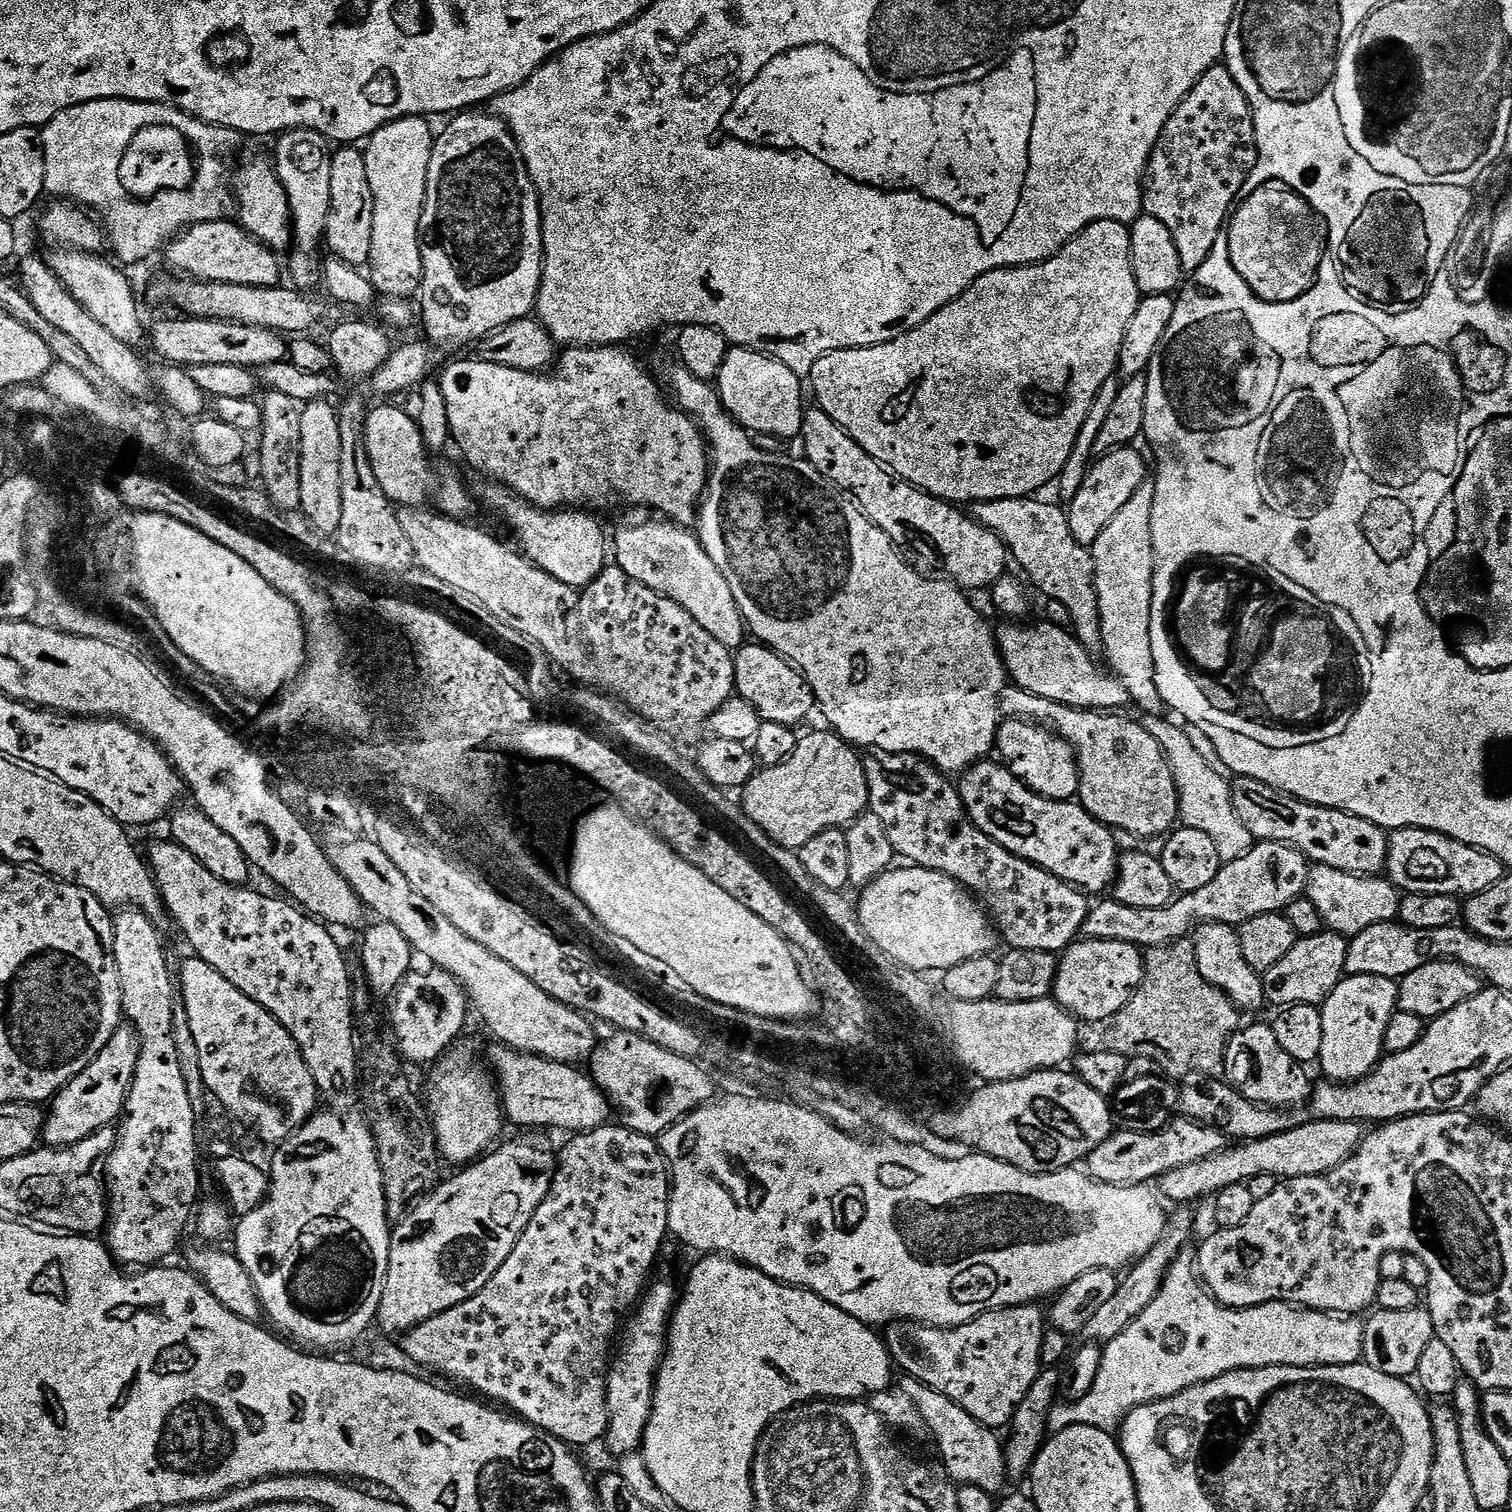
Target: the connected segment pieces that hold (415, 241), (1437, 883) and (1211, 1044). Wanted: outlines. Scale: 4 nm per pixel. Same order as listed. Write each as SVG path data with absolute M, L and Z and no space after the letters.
M407 116L401 120L390 122L386 126L382 126L379 130L369 136L363 145L362 151L366 158L366 174L370 178L370 190L374 193L374 242L370 242L370 258L366 265L367 275L370 277L372 284L376 287L377 293L384 298L412 298L420 291L420 282L424 278L424 267L422 266L422 254L420 253L420 245L422 243L422 233L420 231L420 219L424 213L424 203L426 202L426 174L430 166L430 158L432 157L432 145L434 143L434 131L427 119L418 116Z
M1398 828L1388 837L1387 879L1401 893L1446 894L1457 898L1477 896L1506 875L1506 866L1497 856L1451 840L1442 832L1421 828Z
M1185 938L1163 948L1149 948L1144 952L1144 981L1130 1002L1126 1002L1126 1006L1122 1006L1122 1010L1118 1010L1118 1014L1107 1021L1104 1040L1108 1044L1105 1045L1107 1051L1129 1058L1148 1056L1163 1066L1169 1062L1180 1064L1184 1059L1204 1060L1216 1051L1219 1053L1241 1027L1239 1015L1241 1013L1236 1005L1213 984L1206 982L1206 978L1202 978L1196 961L1196 945L1191 939Z

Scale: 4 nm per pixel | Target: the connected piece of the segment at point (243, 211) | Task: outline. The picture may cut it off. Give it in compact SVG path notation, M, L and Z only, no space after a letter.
M252 160L240 168L240 173L234 176L234 200L240 204L238 223L260 243L273 250L291 249L293 245L293 211L290 194L283 189L283 184L276 176L273 161Z

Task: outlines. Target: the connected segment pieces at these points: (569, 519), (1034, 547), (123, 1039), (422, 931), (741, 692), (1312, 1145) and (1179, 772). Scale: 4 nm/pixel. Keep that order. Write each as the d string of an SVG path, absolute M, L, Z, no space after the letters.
M495 482L487 485L489 488L484 492L484 500L501 516L512 528L520 542L519 549L532 563L536 564L551 577L557 578L564 585L580 590L588 585L590 581L606 566L606 538L601 524L593 517L593 513L581 509L540 509L532 504L526 503L521 496L516 495L508 488Z
M1021 498L1018 500L986 500L983 502L976 502L971 505L970 515L973 520L978 521L982 527L988 528L994 534L998 534L1005 545L1007 545L1011 559L1013 561L1016 560L1018 563L1024 567L1023 575L1025 577L1032 576L1031 583L1034 585L1036 583L1036 588L1038 591L1044 595L1044 598L1048 600L1057 600L1058 602L1062 602L1062 605L1066 606L1066 609L1070 610L1070 618L1072 619L1071 631L1074 635L1079 638L1082 642L1082 646L1088 652L1093 654L1099 653L1101 649L1104 647L1104 642L1102 640L1102 618L1100 617L1100 611L1098 610L1098 590L1096 589L1096 567L1094 566L1094 562L1092 561L1091 551L1085 545L1080 544L1078 542L1078 538L1074 538L1074 534L1070 534L1070 522L1068 521L1068 513L1065 511L1063 507L1059 503L1056 504L1047 504L1044 500L1036 500L1040 498Z
M121 1026L110 1038L106 1050L67 1084L51 1101L44 1121L42 1140L53 1148L69 1148L71 1144L82 1142L88 1136L101 1132L104 1128L115 1125L121 1119L124 1104L128 1101L136 1067L140 1058L140 1038L135 1028Z
M375 839L348 840L341 848L329 847L327 853L338 874L342 874L346 882L350 882L350 886L356 891L369 913L377 912L380 920L398 926L398 930L406 934L406 942L410 942L413 953L420 955L421 952L429 960L429 965L440 967L463 985L475 1013L477 1010L489 1030L500 1039L497 1041L517 1051L529 1052L532 1055L564 1063L576 1064L580 1062L578 1060L585 1061L592 1056L598 1046L596 1032L591 1026L593 1023L583 1013L576 1012L556 999L550 998L545 991L535 986L534 982L519 973L514 966L487 950L486 946L482 946L472 938L467 938L466 934L462 933L462 930L459 930L442 910L438 909L438 906L426 902L426 899L414 890L414 886L406 880L405 874L394 866L394 862Z
M746 642L734 652L734 674L736 675L735 695L746 698L762 719L789 726L800 726L800 723L817 707L816 697L804 673L780 656L772 648L759 642Z
M1311 1119L1306 1124L1297 1123L1290 1130L1229 1146L1216 1156L1190 1166L1178 1166L1158 1181L1158 1192L1165 1201L1173 1200L1176 1206L1188 1206L1191 1200L1209 1198L1224 1187L1243 1184L1258 1174L1274 1174L1277 1178L1293 1180L1324 1175L1355 1155L1364 1137L1364 1130L1357 1121Z
M1148 714L1143 717L1142 723L1168 756L1168 765L1172 768L1180 799L1180 820L1183 827L1197 828L1202 830L1202 834L1209 836L1214 841L1214 846L1218 846L1221 861L1242 858L1252 849L1254 838L1250 830L1242 826L1242 818L1238 818L1234 810L1229 777L1211 759L1208 761L1200 753L1199 746L1179 728L1179 723L1171 724L1170 721L1163 720L1164 718L1160 714Z

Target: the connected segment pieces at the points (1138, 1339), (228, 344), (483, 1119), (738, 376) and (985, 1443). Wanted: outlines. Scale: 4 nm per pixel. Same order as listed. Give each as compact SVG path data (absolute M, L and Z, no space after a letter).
M1187 1258L1175 1260L1172 1269L1168 1271L1167 1276L1164 1278L1160 1293L1154 1298L1154 1302L1150 1302L1150 1306L1146 1306L1146 1310L1142 1310L1142 1314L1138 1314L1138 1318L1134 1318L1134 1322L1130 1326L1126 1326L1126 1330L1122 1330L1122 1334L1118 1334L1118 1338L1114 1338L1110 1343L1103 1345L1102 1366L1098 1370L1098 1378L1094 1378L1094 1386L1090 1386L1090 1394L1086 1394L1086 1398L1075 1402L1057 1402L1052 1405L1052 1410L1048 1415L1049 1433L1055 1434L1066 1430L1070 1426L1094 1426L1103 1432L1115 1433L1120 1425L1124 1423L1124 1419L1138 1406L1153 1404L1156 1400L1165 1400L1190 1386L1213 1380L1222 1374L1233 1372L1239 1368L1265 1368L1266 1366L1278 1366L1279 1364L1282 1366L1298 1366L1299 1368L1319 1368L1322 1364L1326 1366L1355 1364L1364 1354L1364 1326L1365 1321L1360 1318L1349 1318L1347 1315L1333 1314L1331 1312L1315 1312L1313 1308L1301 1308L1294 1304L1286 1304L1283 1300L1263 1304L1257 1308L1223 1308L1204 1287L1198 1275L1197 1265L1193 1261L1191 1264Z
M190 316L180 320L160 320L150 328L150 344L156 347L156 352L162 359L168 360L169 365L179 366L190 370L194 366L242 366L259 370L268 364L284 362L290 356L290 344L281 333L263 328L262 326L246 326L242 322L233 320L211 320Z
M464 1043L449 1048L432 1068L430 1120L434 1125L441 1157L455 1166L467 1166L479 1160L501 1139L500 1131L506 1125L504 1102L497 1081L485 1065L484 1069L476 1061L471 1046Z
M732 346L726 354L726 362L722 362L714 387L725 412L740 427L752 434L774 434L782 441L791 442L800 435L806 411L806 388L800 385L800 376L797 369L778 362L766 352Z
M908 1378L905 1381L902 1390L908 1395L918 1414L922 1414L922 1418L928 1424L930 1436L936 1439L936 1444L940 1447L939 1459L948 1477L960 1486L986 1490L993 1494L1003 1493L1004 1480L1007 1481L1009 1475L1004 1461L1004 1444L1001 1437L999 1440L996 1437L999 1435L993 1429L970 1418L970 1414L966 1414L962 1406L950 1402L946 1394L938 1394L938 1390L926 1386L920 1380Z

